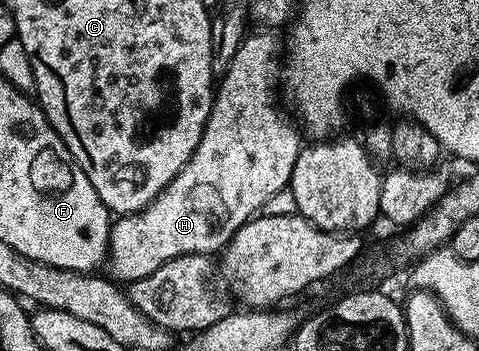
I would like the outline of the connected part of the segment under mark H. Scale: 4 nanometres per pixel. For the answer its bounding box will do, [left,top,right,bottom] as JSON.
[108,34,304,285]

